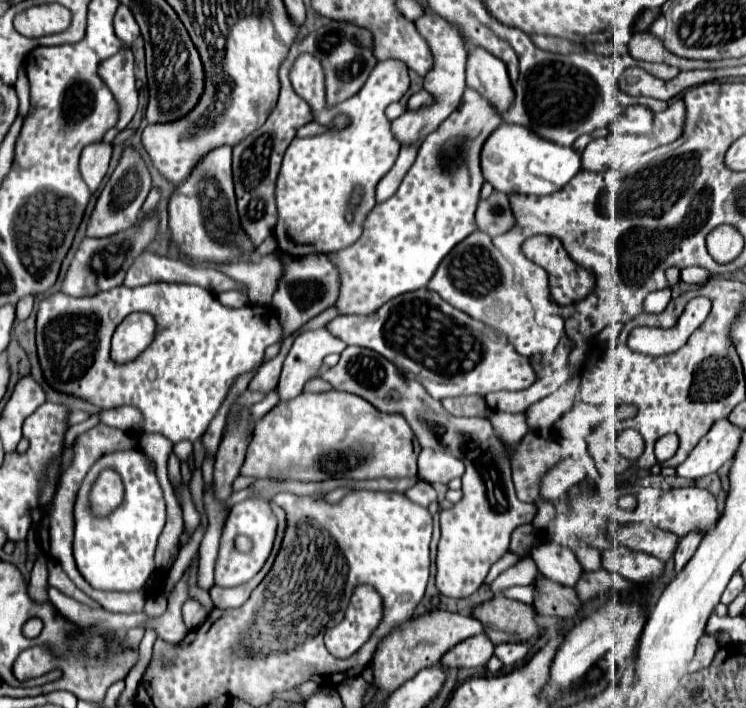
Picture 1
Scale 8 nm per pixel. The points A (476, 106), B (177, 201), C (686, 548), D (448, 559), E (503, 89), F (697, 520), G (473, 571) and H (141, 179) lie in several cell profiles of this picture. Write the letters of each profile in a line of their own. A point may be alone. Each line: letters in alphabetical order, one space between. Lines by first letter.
A
B
C
D G
E
F
H

